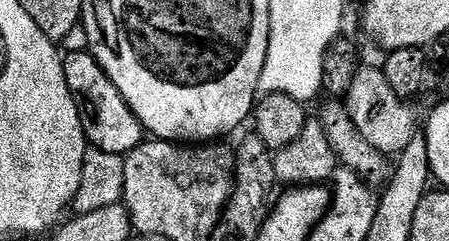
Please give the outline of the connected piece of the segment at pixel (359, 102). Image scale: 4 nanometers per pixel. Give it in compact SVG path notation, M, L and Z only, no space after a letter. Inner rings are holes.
M362 65L359 67L352 81L351 88L344 96L344 102L356 129L381 155L387 157L397 157L401 155L404 149L408 149L408 141L419 134L420 119L409 111L404 100L392 93L392 85L388 85L385 70Z

